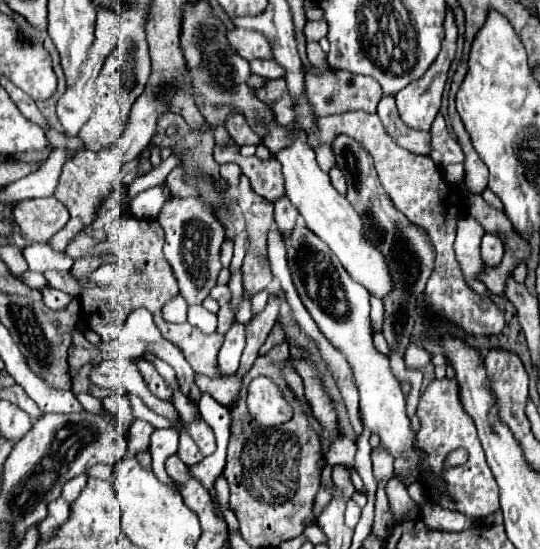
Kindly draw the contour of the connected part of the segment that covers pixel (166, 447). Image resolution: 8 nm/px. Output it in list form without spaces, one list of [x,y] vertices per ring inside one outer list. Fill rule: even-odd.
[[[159,428],[151,434],[149,452],[153,456],[153,474],[157,476],[159,482],[179,492],[181,486],[165,472],[165,460],[177,452],[177,446],[179,446],[179,432],[175,428]]]

